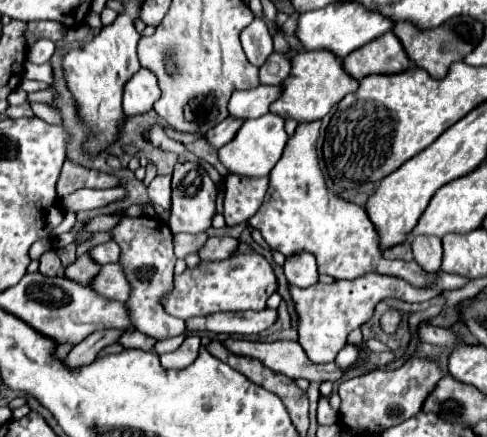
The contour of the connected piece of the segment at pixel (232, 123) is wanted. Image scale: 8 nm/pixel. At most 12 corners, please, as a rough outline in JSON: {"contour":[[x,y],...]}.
{"contour":[[226,117],[206,133],[216,149],[234,139],[244,119]]}

